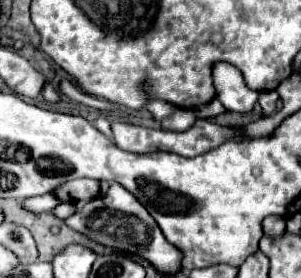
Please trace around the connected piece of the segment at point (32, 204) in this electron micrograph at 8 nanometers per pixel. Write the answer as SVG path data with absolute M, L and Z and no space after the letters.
M45 194L45 196L37 196L37 198L27 198L27 200L23 200L23 202L19 202L25 210L29 210L29 212L35 212L35 214L39 214L39 212L51 212L57 204L59 204L59 200L55 198L55 196L51 196L51 194Z

